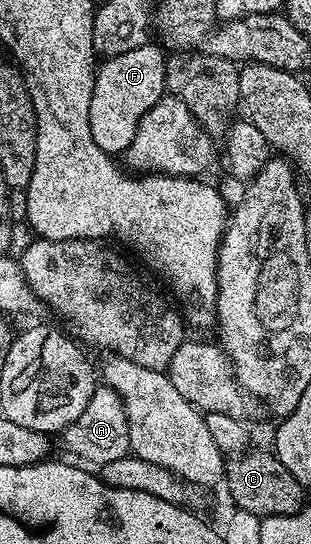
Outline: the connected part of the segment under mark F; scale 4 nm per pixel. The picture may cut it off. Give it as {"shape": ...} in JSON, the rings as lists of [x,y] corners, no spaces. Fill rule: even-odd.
{"shape":[[[148,41],[139,49],[119,53],[119,57],[111,57],[98,66],[90,99],[89,121],[95,145],[108,155],[120,156],[131,145],[143,113],[147,113],[147,109],[166,94],[166,58],[166,52],[156,42]]]}

